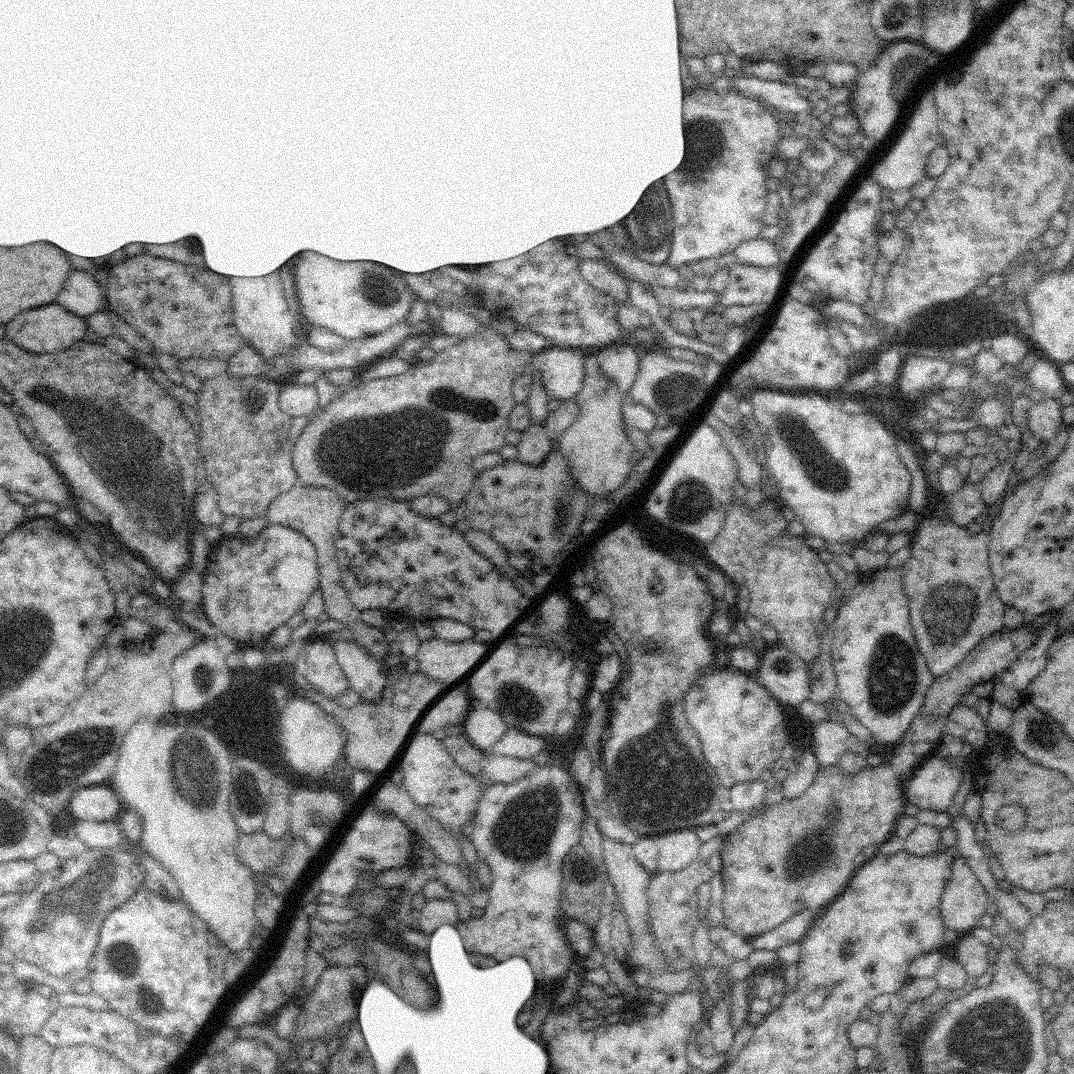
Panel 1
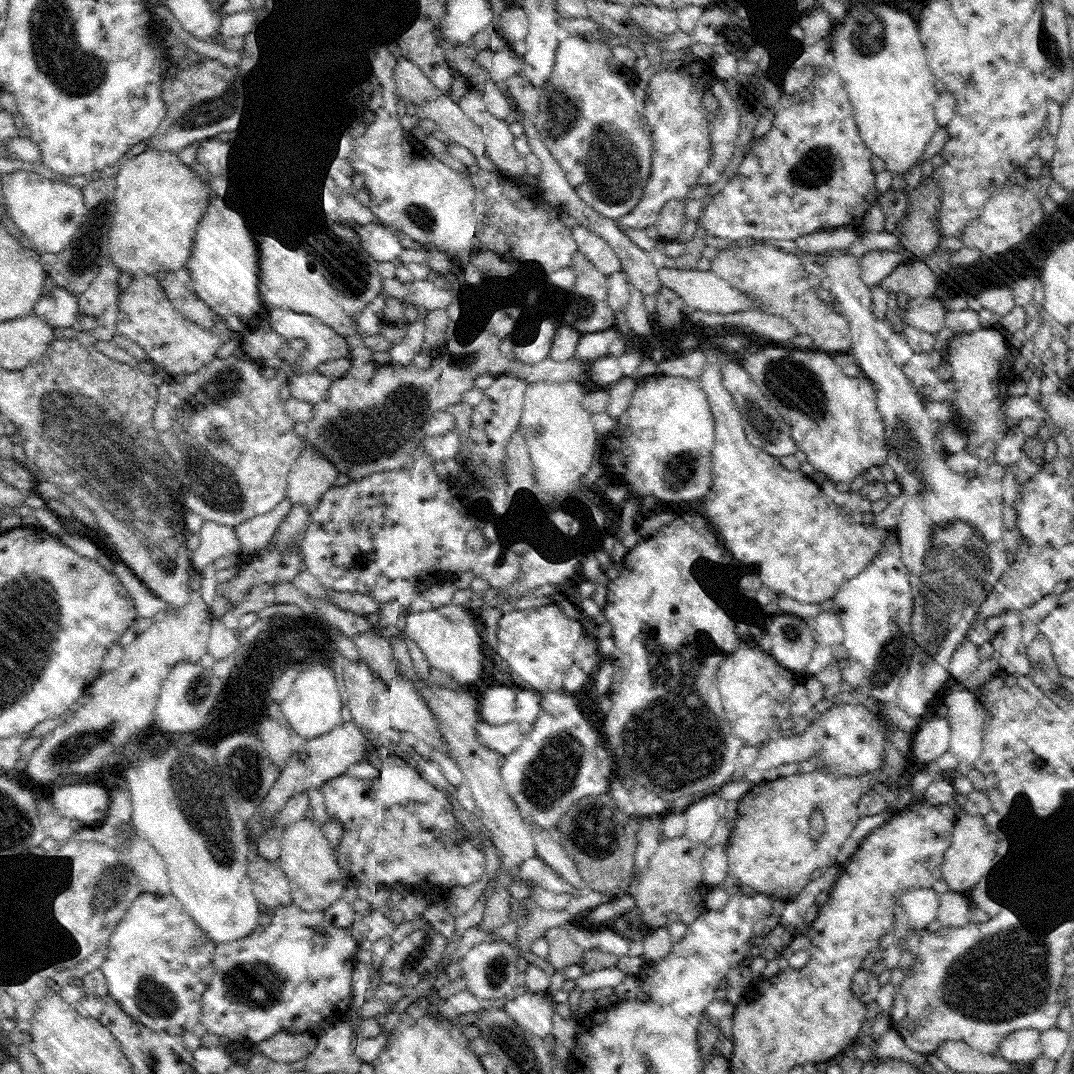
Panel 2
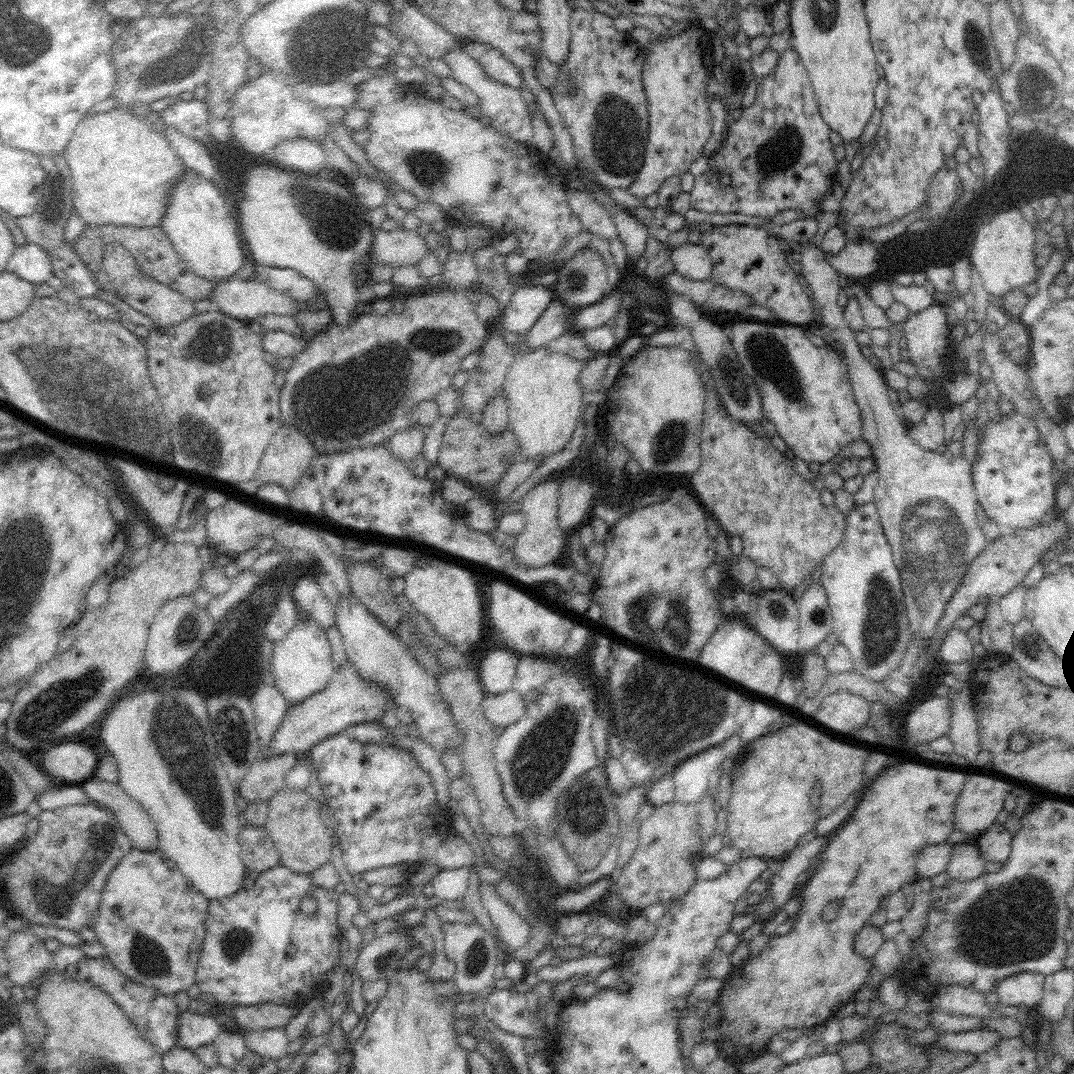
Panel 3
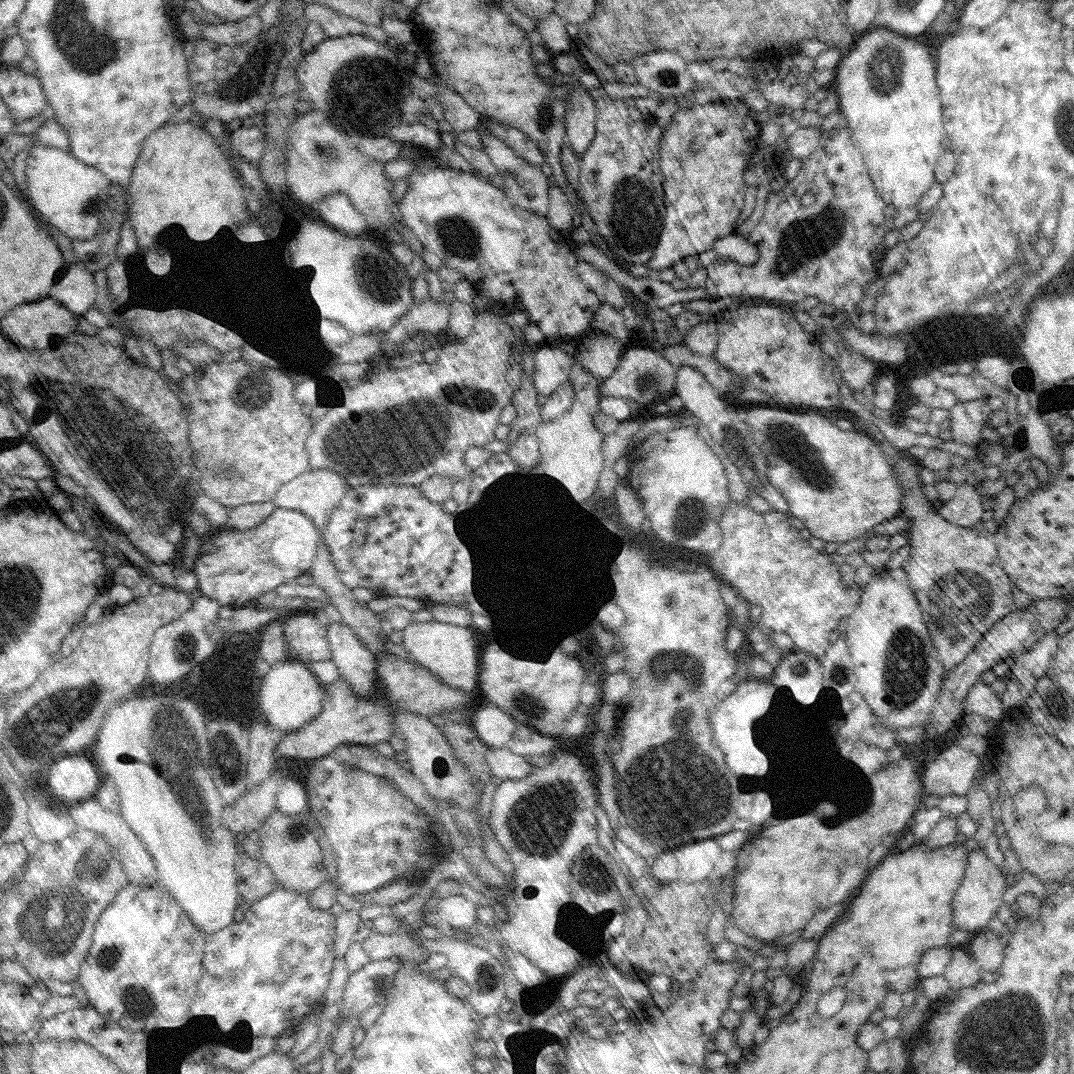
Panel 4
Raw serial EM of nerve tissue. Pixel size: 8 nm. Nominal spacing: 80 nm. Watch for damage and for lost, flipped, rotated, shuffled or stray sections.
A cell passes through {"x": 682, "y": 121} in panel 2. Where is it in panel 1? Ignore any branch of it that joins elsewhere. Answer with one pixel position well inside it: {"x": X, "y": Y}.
{"x": 714, "y": 147}

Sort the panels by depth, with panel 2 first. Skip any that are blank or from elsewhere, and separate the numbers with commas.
2, 3, 4, 1

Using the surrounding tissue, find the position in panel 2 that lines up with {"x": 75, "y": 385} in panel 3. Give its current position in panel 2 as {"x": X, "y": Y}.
{"x": 85, "y": 433}

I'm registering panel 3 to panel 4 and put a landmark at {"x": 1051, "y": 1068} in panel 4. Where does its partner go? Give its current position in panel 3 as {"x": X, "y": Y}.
{"x": 1066, "y": 956}

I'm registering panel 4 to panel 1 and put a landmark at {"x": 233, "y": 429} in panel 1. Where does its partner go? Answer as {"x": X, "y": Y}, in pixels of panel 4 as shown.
{"x": 235, "y": 422}

